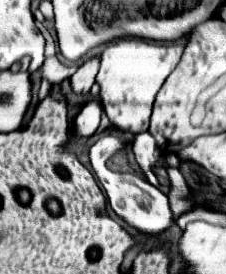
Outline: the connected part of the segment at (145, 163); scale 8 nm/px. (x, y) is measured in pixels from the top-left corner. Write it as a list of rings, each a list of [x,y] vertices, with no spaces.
[[[147,131],[135,135],[135,139],[133,139],[133,153],[135,153],[135,159],[137,159],[137,163],[139,163],[139,167],[143,169],[145,175],[151,173],[151,165],[153,165],[153,163],[159,159],[159,155],[161,155],[155,139],[153,139],[151,133],[147,133]]]

